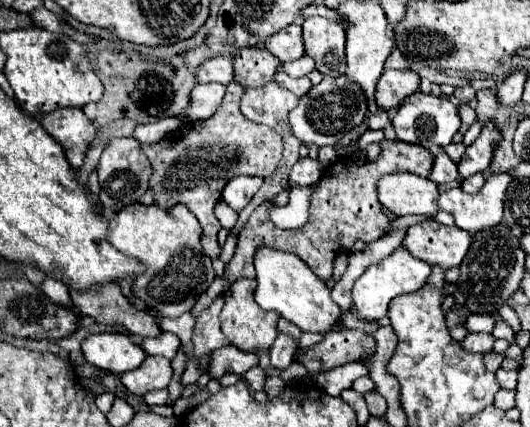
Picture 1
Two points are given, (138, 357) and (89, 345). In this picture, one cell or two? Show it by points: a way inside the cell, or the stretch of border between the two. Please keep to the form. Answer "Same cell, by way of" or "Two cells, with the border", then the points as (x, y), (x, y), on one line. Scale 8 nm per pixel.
Same cell, by way of (117, 354), (110, 352), (96, 352)

